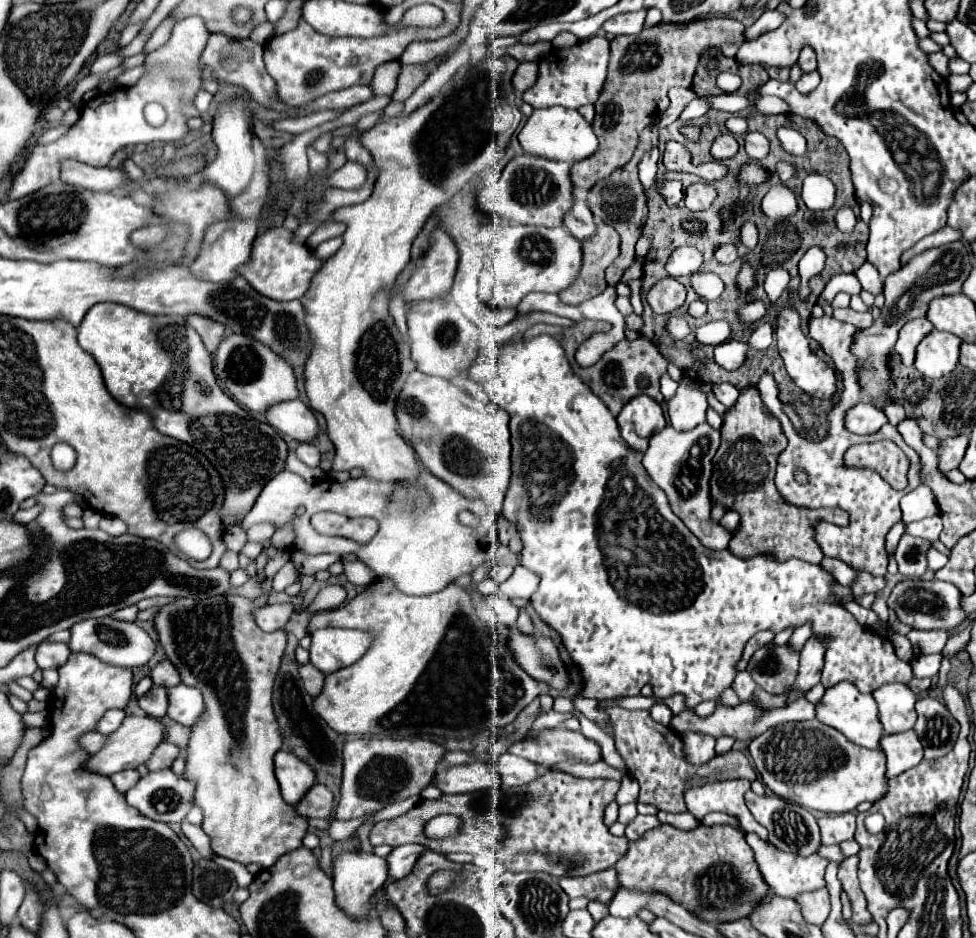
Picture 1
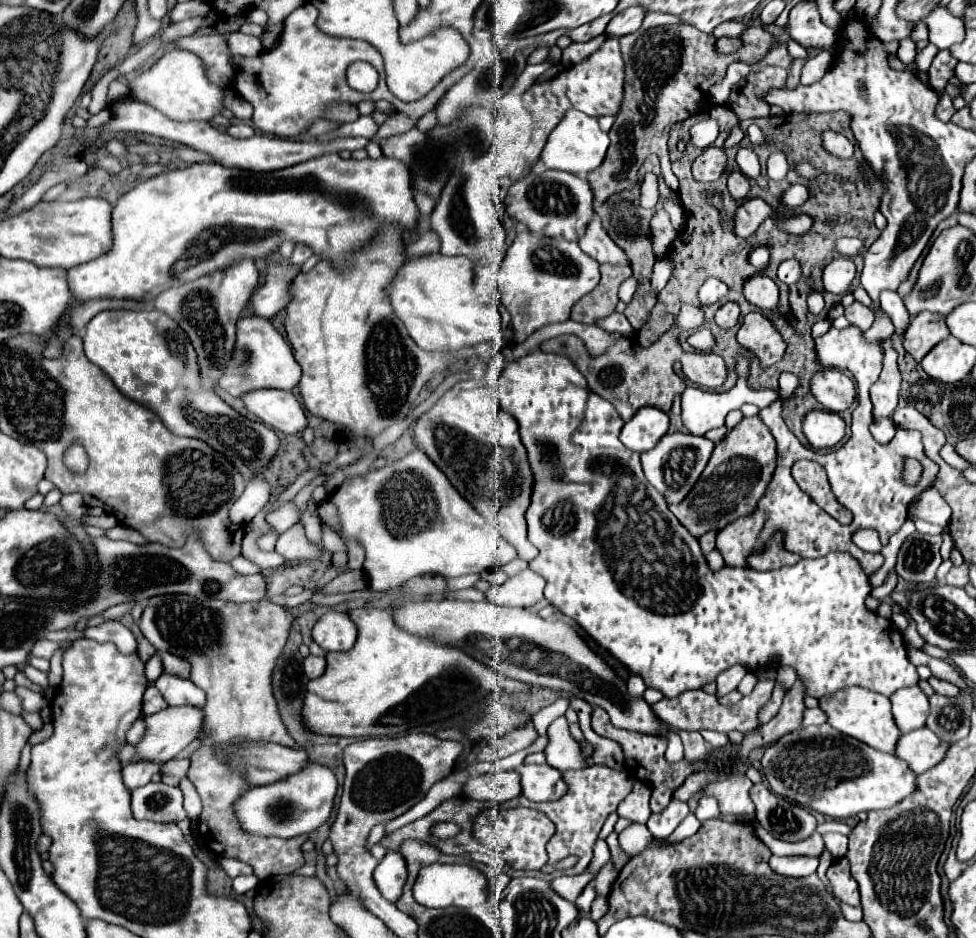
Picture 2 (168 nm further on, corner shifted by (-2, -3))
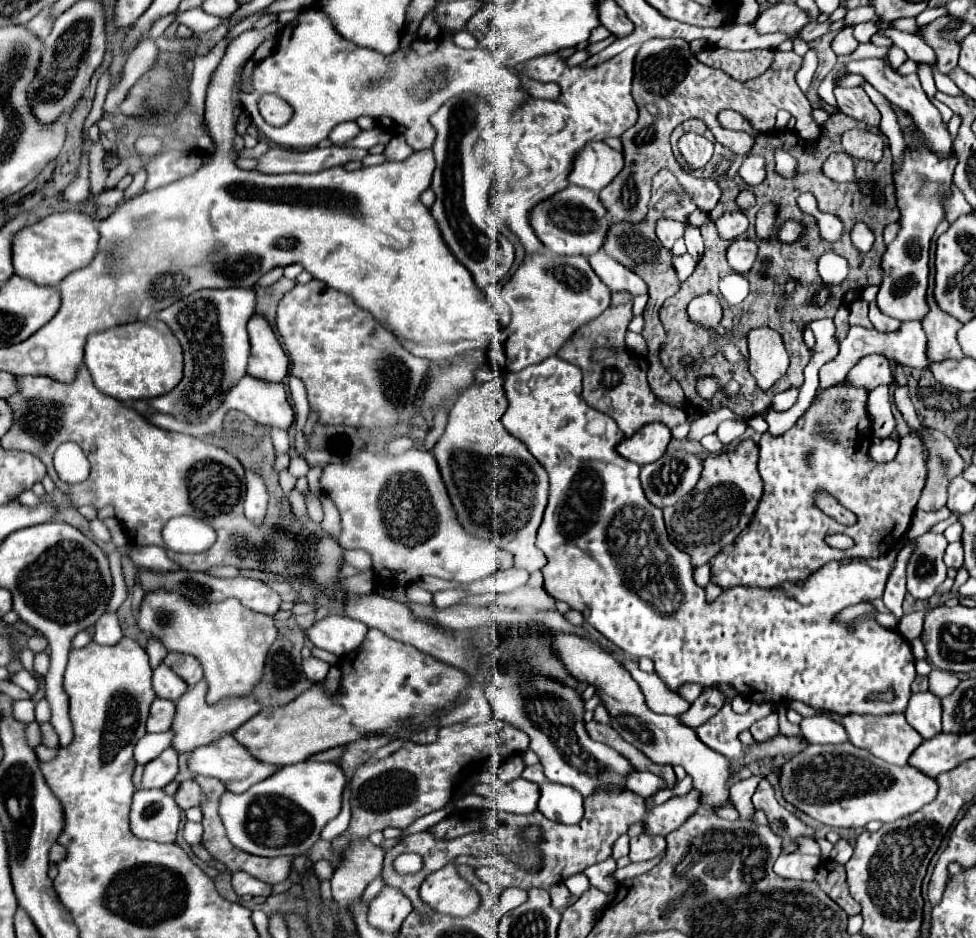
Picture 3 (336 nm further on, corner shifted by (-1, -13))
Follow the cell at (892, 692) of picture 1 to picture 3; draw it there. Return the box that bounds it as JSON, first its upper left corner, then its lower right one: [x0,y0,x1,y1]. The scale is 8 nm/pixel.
[905,690,941,738]

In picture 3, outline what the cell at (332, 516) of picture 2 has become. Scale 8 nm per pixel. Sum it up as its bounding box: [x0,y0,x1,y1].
[345,550,371,572]

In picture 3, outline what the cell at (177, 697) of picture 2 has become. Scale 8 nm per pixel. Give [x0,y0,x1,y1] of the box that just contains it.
[153,662,187,702]

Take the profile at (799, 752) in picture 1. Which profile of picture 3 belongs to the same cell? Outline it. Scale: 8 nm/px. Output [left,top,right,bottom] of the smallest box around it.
[779,742,937,828]

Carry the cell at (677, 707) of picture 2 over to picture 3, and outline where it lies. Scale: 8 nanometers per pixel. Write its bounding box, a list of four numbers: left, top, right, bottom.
[681,687,725,728]

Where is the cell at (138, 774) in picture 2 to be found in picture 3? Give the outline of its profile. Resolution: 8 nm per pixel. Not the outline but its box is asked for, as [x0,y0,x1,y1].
[143,748,177,788]

